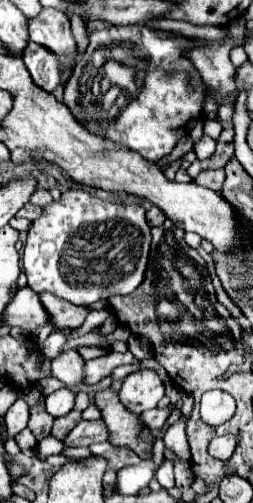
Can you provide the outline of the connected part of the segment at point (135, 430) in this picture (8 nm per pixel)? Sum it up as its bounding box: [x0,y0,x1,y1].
[93,387,153,459]

